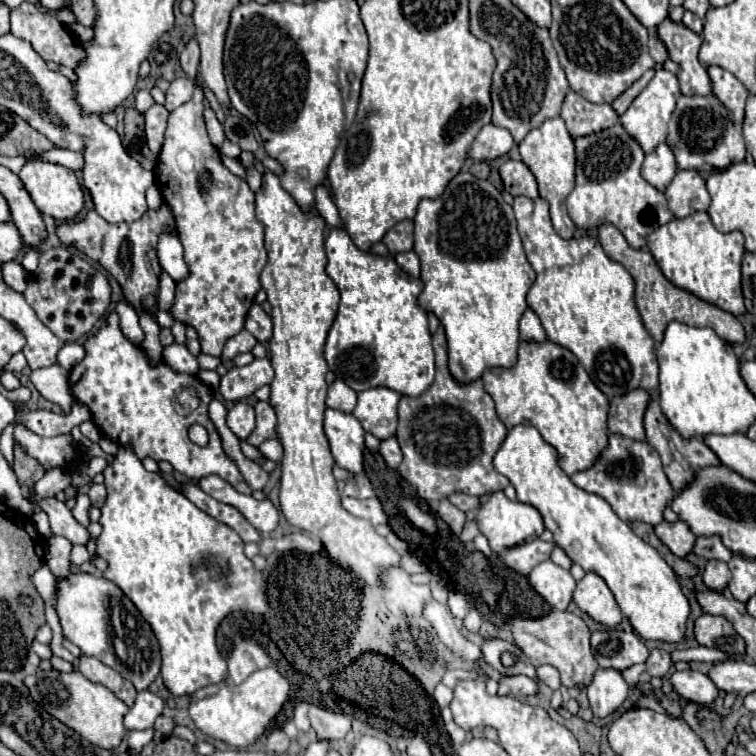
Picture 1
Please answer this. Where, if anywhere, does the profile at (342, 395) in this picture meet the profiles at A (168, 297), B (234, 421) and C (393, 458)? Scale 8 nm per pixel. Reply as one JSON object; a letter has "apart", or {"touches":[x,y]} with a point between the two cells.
{"A":"apart","B":"apart","C":"apart"}

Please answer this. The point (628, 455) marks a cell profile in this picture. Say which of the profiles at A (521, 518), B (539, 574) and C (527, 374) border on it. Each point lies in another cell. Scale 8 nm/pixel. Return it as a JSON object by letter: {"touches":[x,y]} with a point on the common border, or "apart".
{"A":"apart","B":"apart","C":{"touches":[595,460]}}

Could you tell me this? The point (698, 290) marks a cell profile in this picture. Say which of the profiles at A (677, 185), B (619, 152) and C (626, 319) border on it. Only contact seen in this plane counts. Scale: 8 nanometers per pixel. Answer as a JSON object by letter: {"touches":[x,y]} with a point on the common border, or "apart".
{"A":{"touches":[689,214]},"B":{"touches":[656,228]},"C":"apart"}

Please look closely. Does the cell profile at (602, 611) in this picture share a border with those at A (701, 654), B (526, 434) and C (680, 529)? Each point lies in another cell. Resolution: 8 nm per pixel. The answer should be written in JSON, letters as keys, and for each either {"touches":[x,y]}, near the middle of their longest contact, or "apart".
{"A":"apart","B":{"touches":[609,591]},"C":"apart"}

